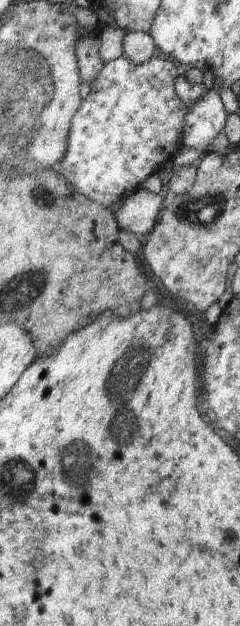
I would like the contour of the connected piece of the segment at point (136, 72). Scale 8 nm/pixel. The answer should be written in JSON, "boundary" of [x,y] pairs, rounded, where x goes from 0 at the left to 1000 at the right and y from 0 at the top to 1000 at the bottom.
{"boundary":[[[654,88],[621,97],[563,104],[504,89],[417,110],[404,129],[363,157],[342,160],[321,181],[296,190],[279,216],[279,241],[246,260],[246,276],[338,307],[363,318],[450,332],[454,327],[513,321],[588,299],[596,289],[717,256],[763,235],[746,225],[771,204],[771,184],[788,169],[763,165],[729,145],[738,109],[721,94],[671,94]]]}

